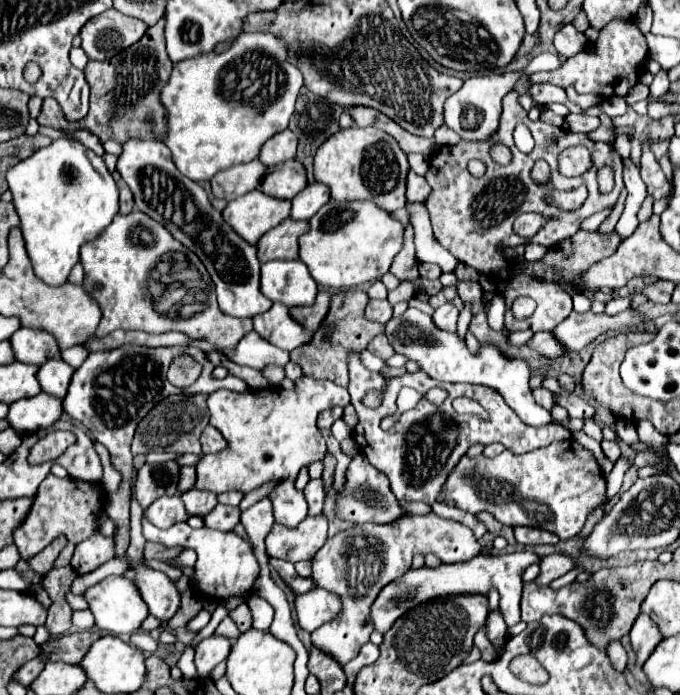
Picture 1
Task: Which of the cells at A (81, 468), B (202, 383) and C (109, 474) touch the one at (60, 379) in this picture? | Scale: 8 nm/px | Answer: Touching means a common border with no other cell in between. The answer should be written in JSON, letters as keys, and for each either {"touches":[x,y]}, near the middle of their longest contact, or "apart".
{"A":"apart","B":{"touches":[69,384]},"C":"apart"}

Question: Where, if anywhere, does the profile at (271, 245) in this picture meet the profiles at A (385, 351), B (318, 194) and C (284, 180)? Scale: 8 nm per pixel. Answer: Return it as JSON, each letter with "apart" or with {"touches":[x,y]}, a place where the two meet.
{"A":"apart","B":{"touches":[298,219]},"C":"apart"}

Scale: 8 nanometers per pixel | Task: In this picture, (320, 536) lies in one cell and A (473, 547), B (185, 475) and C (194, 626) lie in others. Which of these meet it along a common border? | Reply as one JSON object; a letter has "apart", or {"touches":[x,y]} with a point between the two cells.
{"A":{"touches":[319,548]},"B":"apart","C":"apart"}

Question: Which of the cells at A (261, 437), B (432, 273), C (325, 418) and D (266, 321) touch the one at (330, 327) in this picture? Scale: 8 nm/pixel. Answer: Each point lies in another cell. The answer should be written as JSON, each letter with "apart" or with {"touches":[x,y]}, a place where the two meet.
{"A":{"touches":[326,379]},"B":"apart","C":"apart","D":{"touches":[304,343]}}

